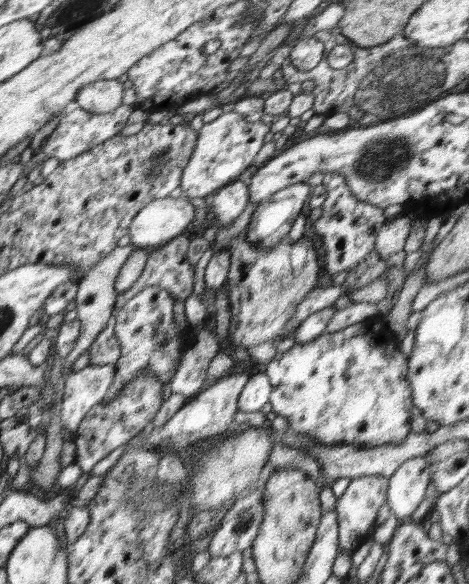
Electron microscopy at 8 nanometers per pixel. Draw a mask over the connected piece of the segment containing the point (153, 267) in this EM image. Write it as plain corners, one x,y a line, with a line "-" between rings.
178,235
173,241
165,243
165,246
157,247
155,251
147,254
145,267
139,275
139,279
123,293
118,293
115,303
114,312
118,311
126,301
129,301
136,293
139,293
147,286
157,286
166,289
169,295
175,300
185,301
187,296
192,293
194,288
195,269
185,255
186,252
186,235

